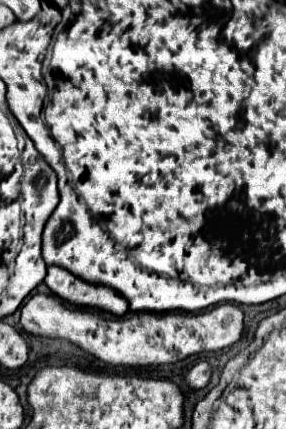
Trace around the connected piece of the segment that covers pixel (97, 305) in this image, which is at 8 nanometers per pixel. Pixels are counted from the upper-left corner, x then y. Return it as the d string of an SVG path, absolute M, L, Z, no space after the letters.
M48 267L48 275L44 279L44 283L48 285L48 289L58 295L60 299L78 305L78 307L92 307L92 309L100 309L112 315L126 315L128 313L128 303L124 297L120 297L114 289L108 287L98 287L98 285L90 285L78 277L74 277L72 273L68 273L62 267Z

